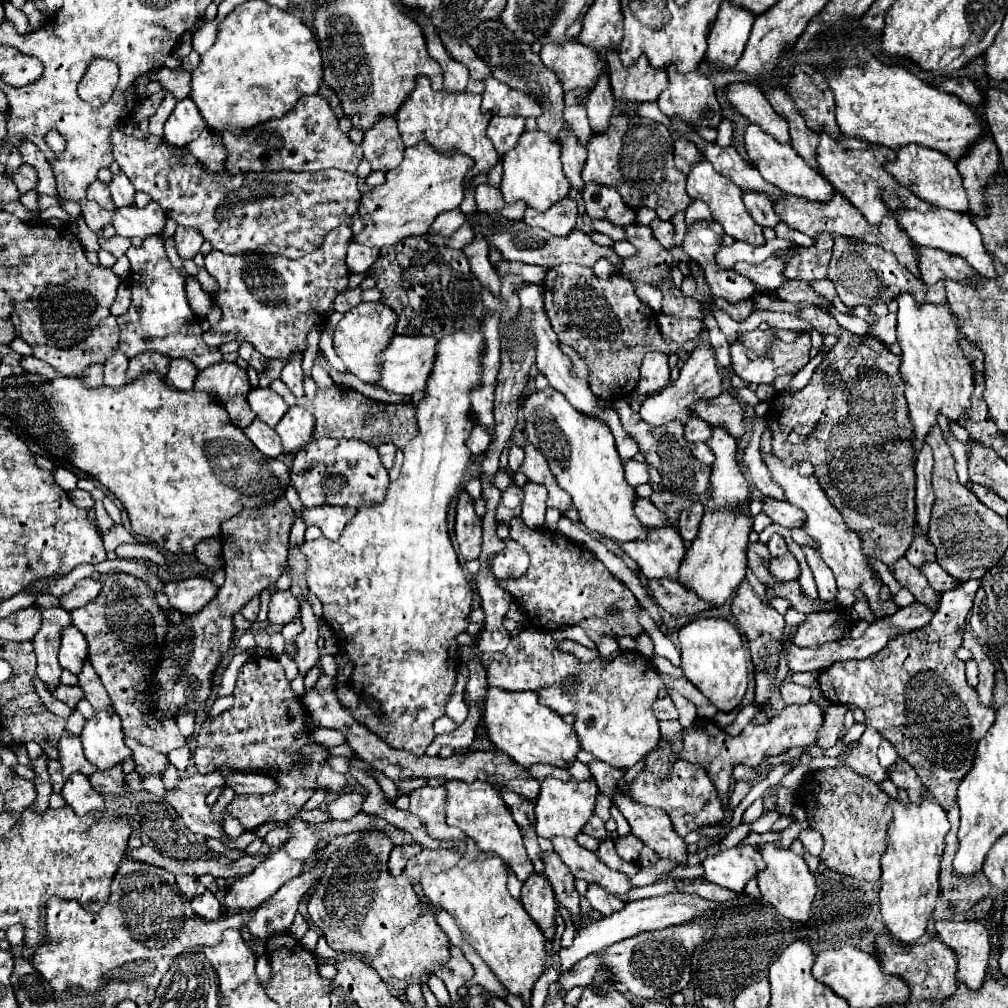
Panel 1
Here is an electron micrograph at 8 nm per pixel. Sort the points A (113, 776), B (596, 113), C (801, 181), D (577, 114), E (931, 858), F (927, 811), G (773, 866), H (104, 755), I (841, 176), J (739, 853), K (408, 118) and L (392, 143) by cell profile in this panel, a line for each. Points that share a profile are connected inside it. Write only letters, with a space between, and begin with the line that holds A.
A
B
C
D
E F
G
H
I
J
K
L

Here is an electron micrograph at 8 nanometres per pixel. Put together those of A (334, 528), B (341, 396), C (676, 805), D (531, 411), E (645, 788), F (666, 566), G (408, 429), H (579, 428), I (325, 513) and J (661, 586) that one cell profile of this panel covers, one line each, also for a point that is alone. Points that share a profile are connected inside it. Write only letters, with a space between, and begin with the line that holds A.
A I
B G
C E
D H
F
J

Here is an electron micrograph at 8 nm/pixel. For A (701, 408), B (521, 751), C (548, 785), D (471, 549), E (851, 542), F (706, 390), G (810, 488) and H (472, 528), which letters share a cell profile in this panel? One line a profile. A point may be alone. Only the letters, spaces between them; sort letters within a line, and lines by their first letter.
A
B
C
D H
E G
F

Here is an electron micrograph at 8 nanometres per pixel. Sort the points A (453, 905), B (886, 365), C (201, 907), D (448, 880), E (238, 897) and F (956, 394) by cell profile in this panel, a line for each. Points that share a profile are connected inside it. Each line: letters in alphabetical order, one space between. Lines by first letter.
A D
B
C
E
F

